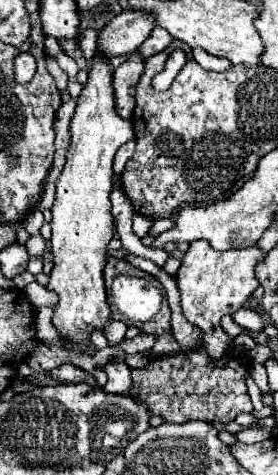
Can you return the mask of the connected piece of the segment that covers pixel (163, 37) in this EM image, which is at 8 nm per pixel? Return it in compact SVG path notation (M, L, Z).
M157 26L157 28L153 30L153 34L141 44L139 54L141 54L143 58L149 58L149 56L153 56L153 54L163 52L171 42L173 42L173 36L171 36L165 28L159 28L159 26Z

